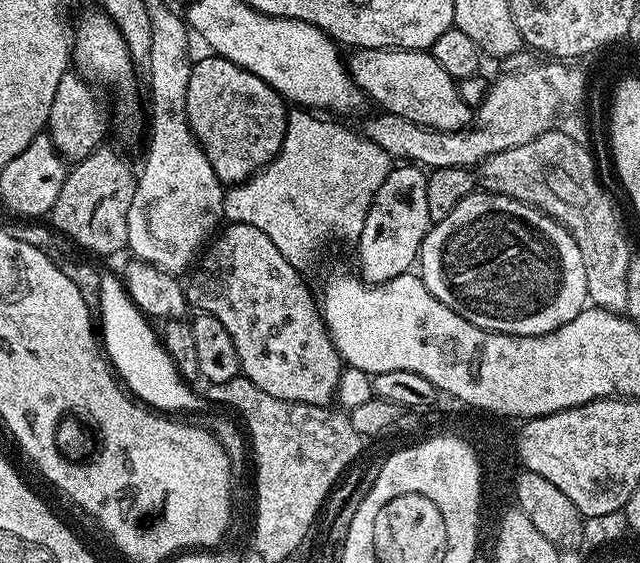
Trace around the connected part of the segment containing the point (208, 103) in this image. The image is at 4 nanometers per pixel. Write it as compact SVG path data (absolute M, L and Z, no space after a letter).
M209 56L193 63L188 80L188 124L208 156L216 176L224 184L235 184L253 177L258 170L269 164L284 144L287 103L260 76L232 64L226 58Z

